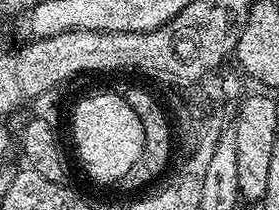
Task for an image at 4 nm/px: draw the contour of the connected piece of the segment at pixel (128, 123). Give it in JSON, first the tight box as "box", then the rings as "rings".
{"box":[73,91,143,185],"rings":[[[101,91],[98,95],[85,95],[73,107],[73,147],[82,169],[95,182],[117,185],[143,153],[143,124],[135,109],[127,105],[124,94]]]}

